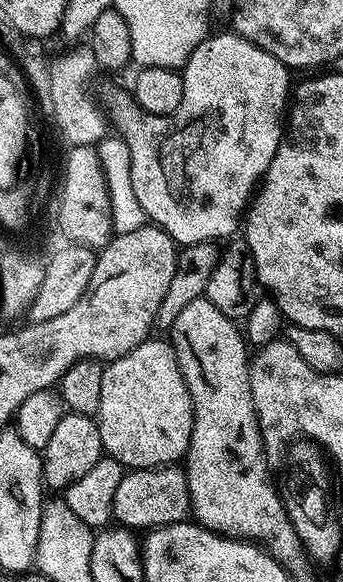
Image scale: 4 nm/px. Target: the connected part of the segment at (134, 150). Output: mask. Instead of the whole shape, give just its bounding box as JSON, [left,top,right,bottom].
[101,32,293,247]

